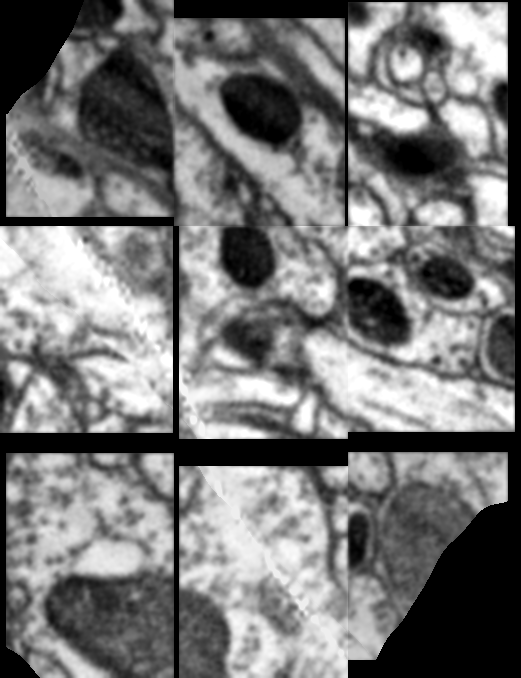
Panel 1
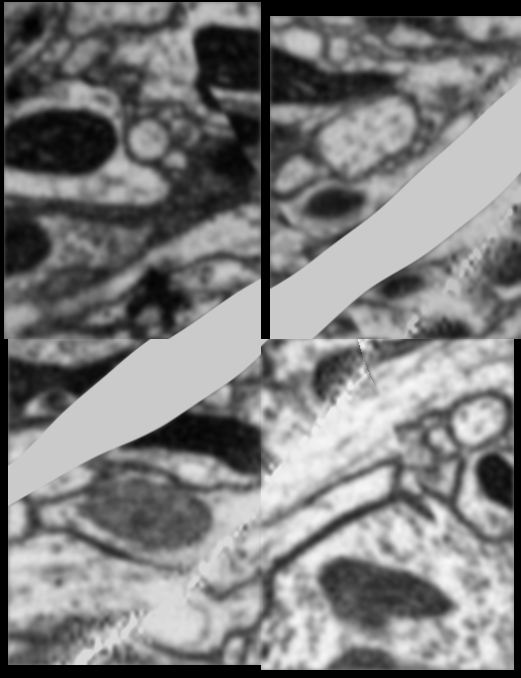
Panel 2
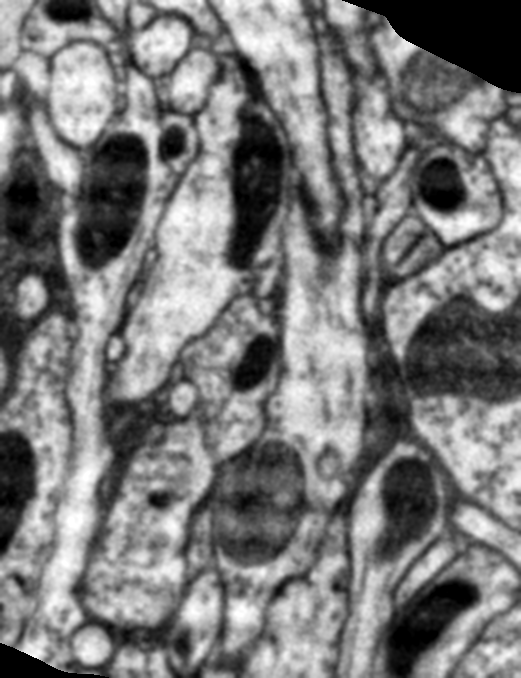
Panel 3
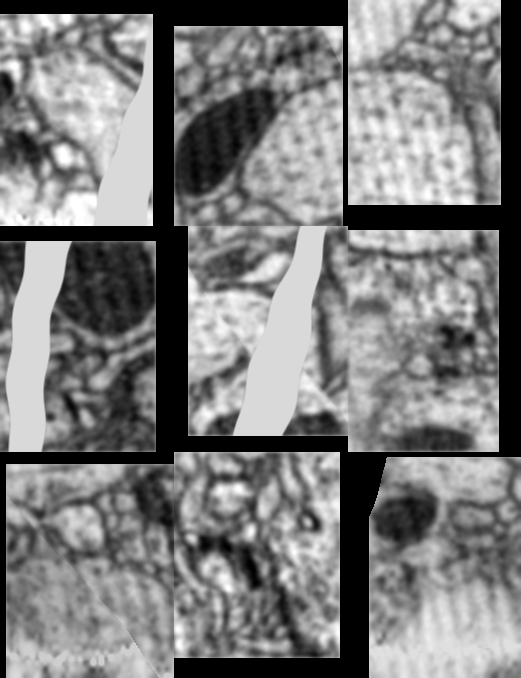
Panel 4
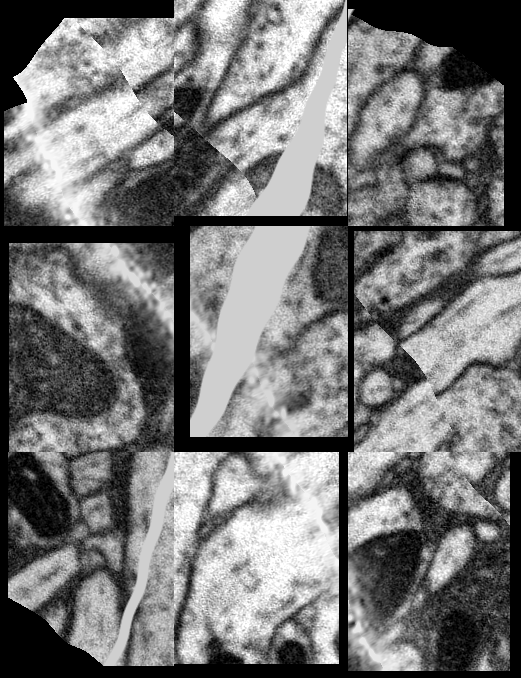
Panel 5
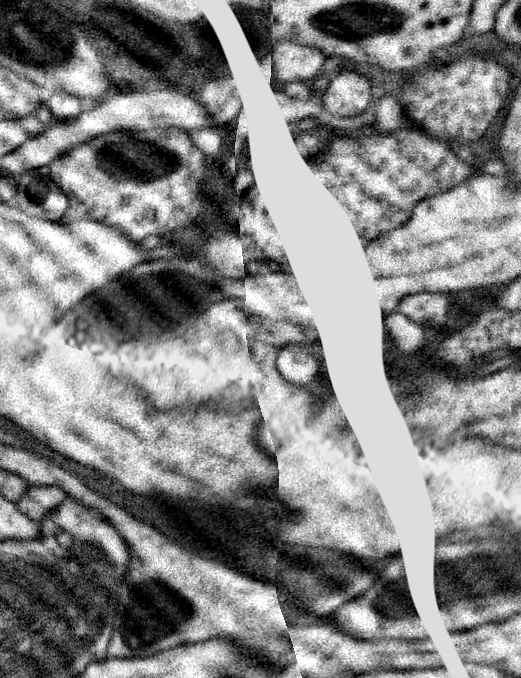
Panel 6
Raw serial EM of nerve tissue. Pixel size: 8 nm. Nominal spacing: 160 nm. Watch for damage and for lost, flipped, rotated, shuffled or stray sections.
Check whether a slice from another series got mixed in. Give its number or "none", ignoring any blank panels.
4

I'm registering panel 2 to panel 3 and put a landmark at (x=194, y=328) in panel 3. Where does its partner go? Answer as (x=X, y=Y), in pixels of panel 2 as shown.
(x=262, y=390)

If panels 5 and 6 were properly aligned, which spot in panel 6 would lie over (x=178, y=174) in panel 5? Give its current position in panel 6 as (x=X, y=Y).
(x=310, y=569)

